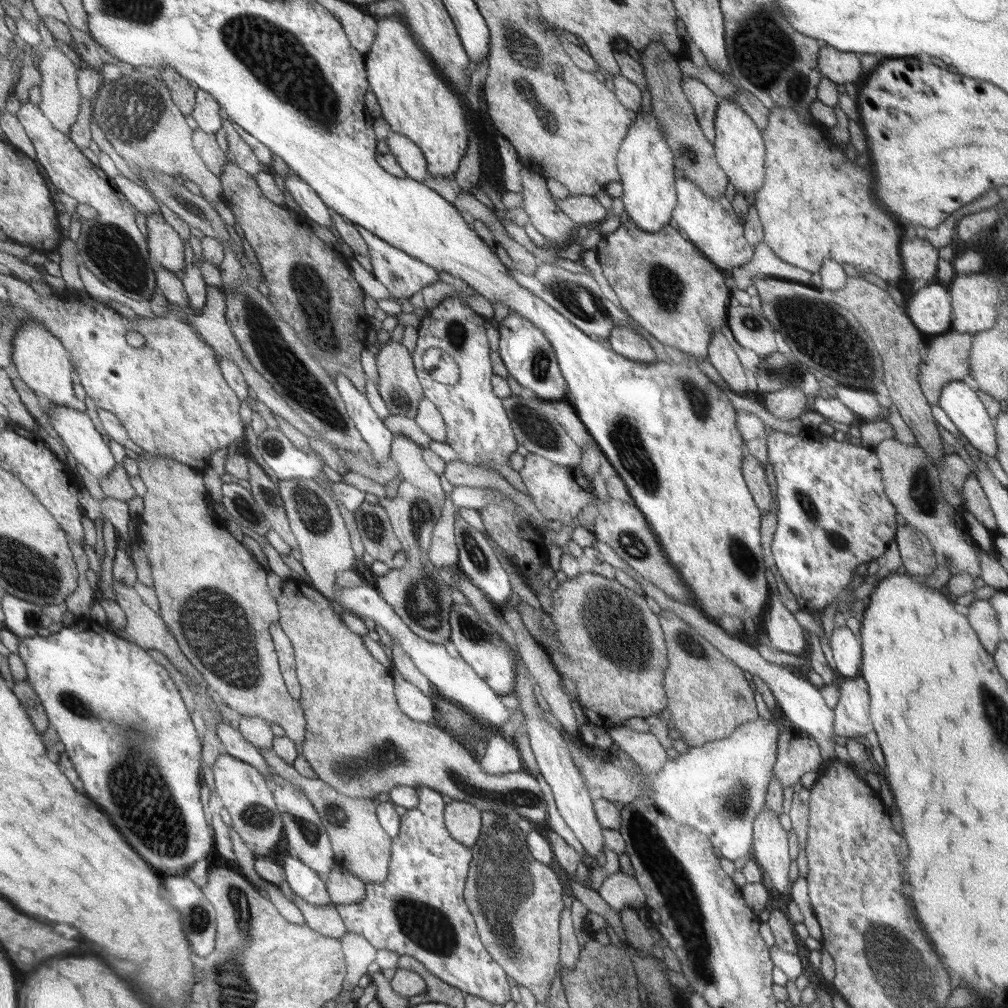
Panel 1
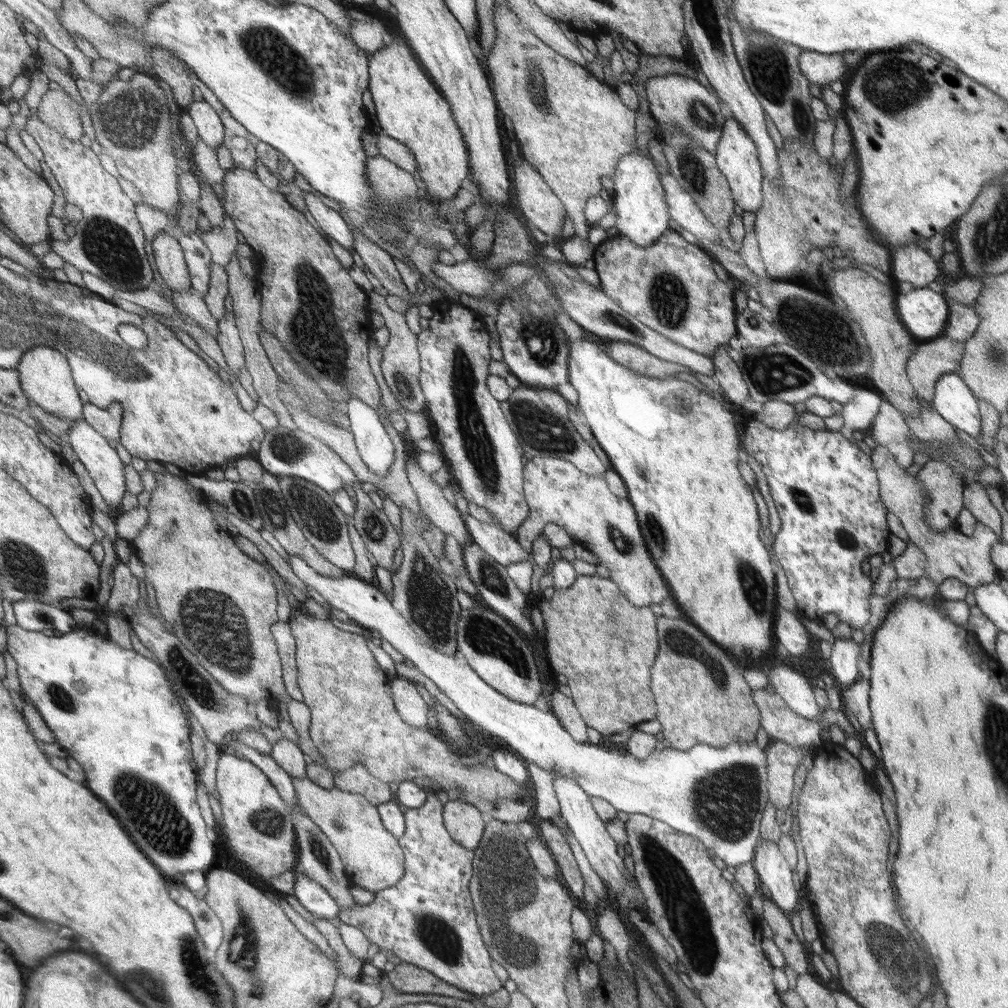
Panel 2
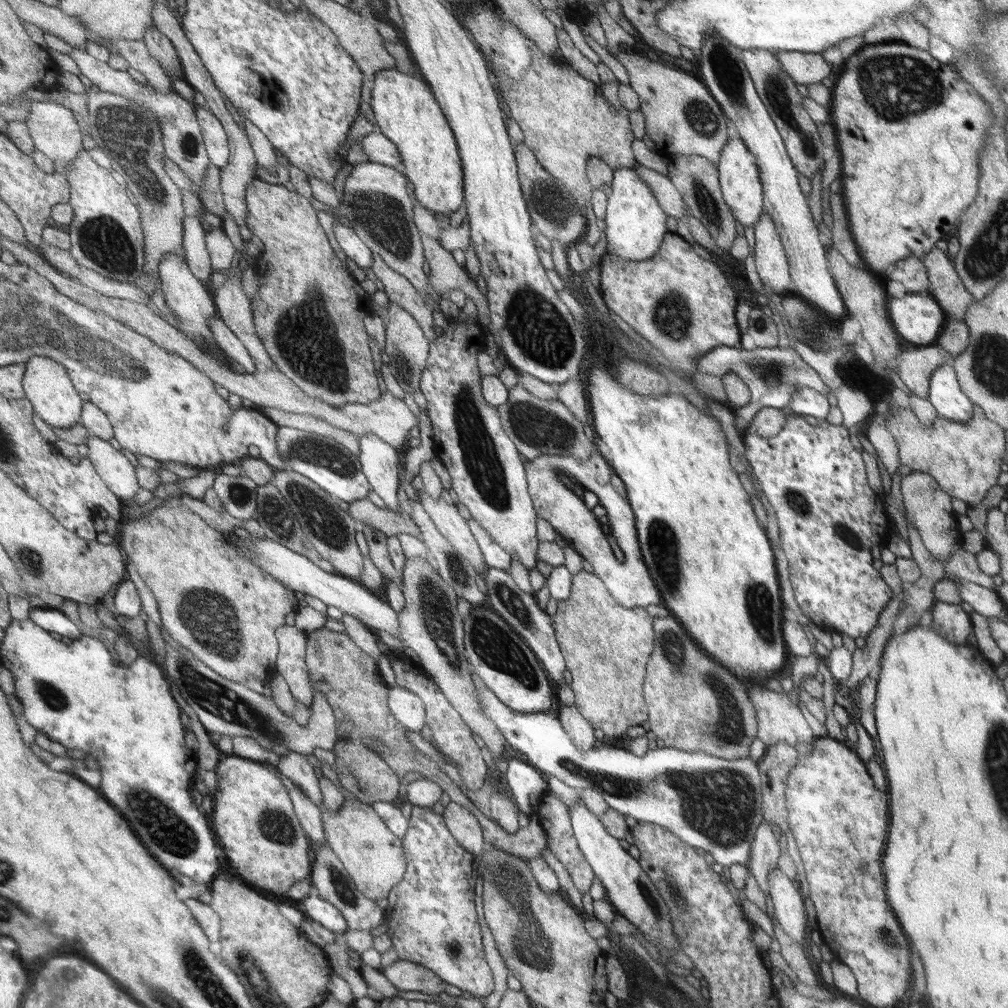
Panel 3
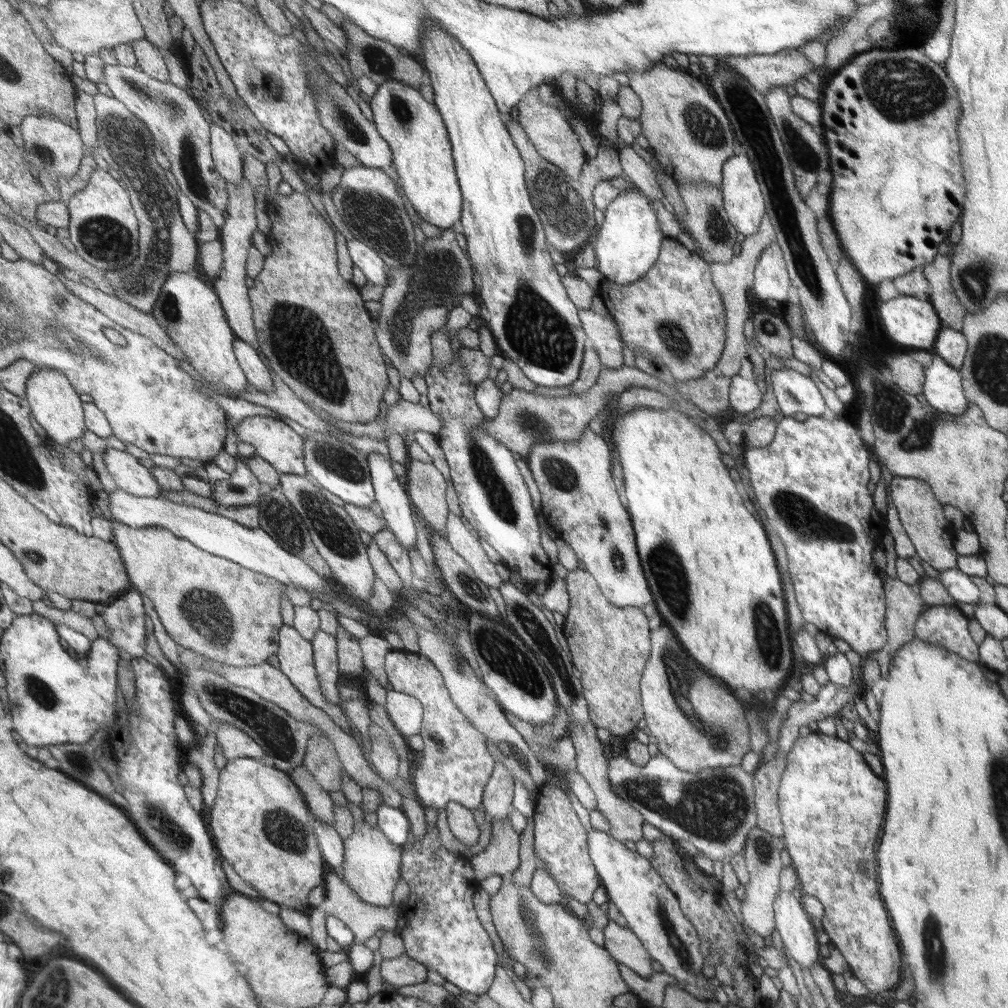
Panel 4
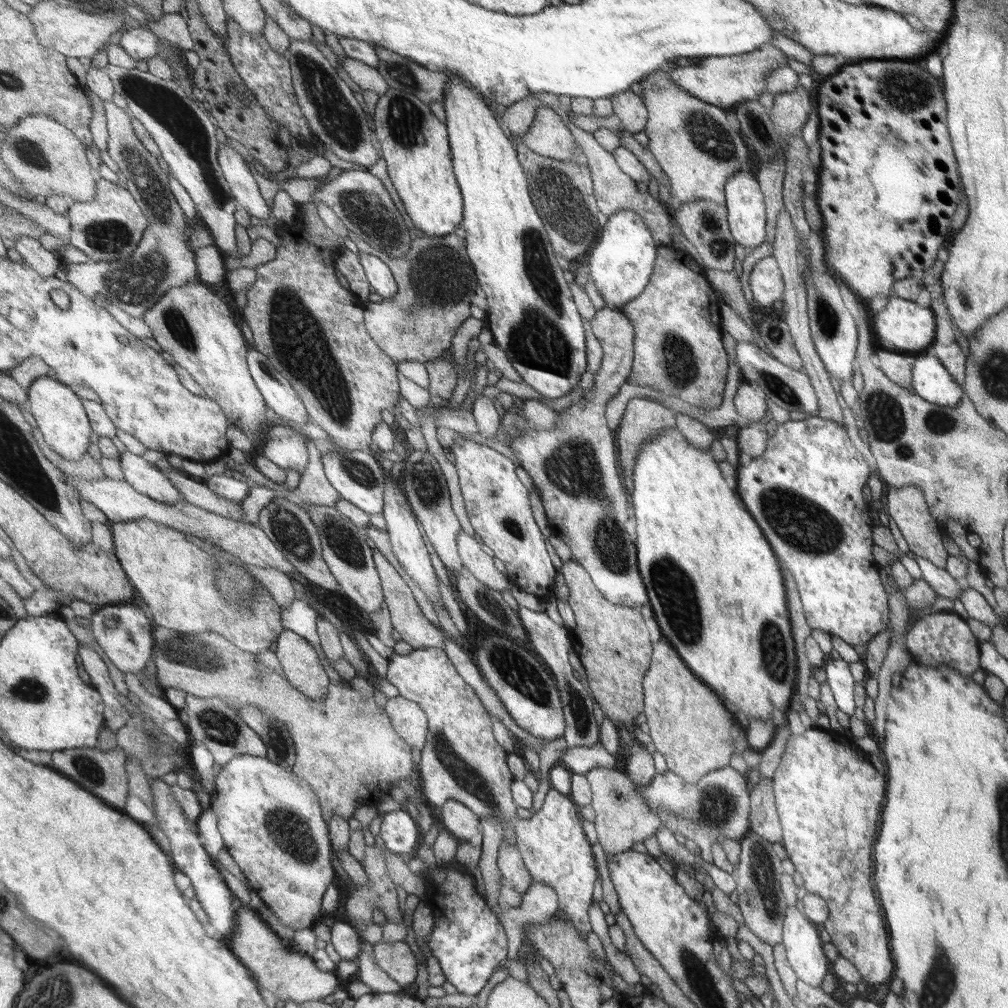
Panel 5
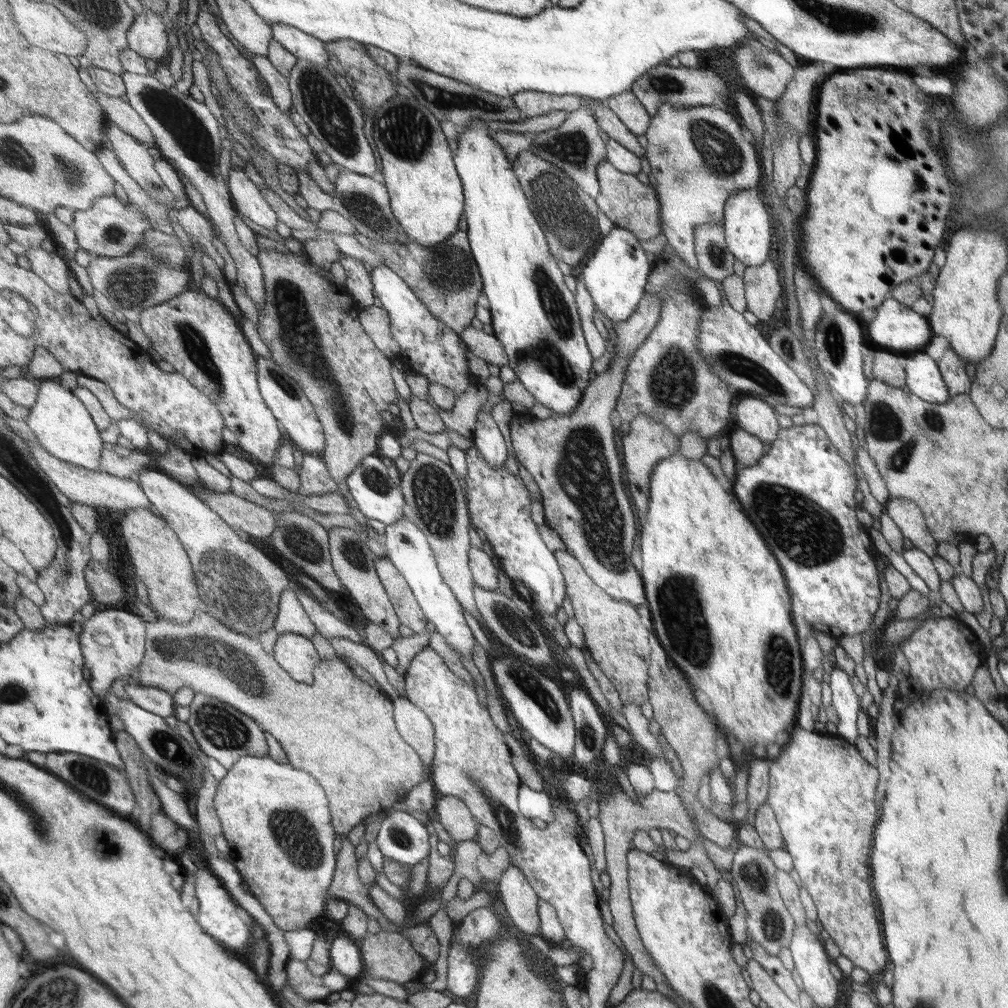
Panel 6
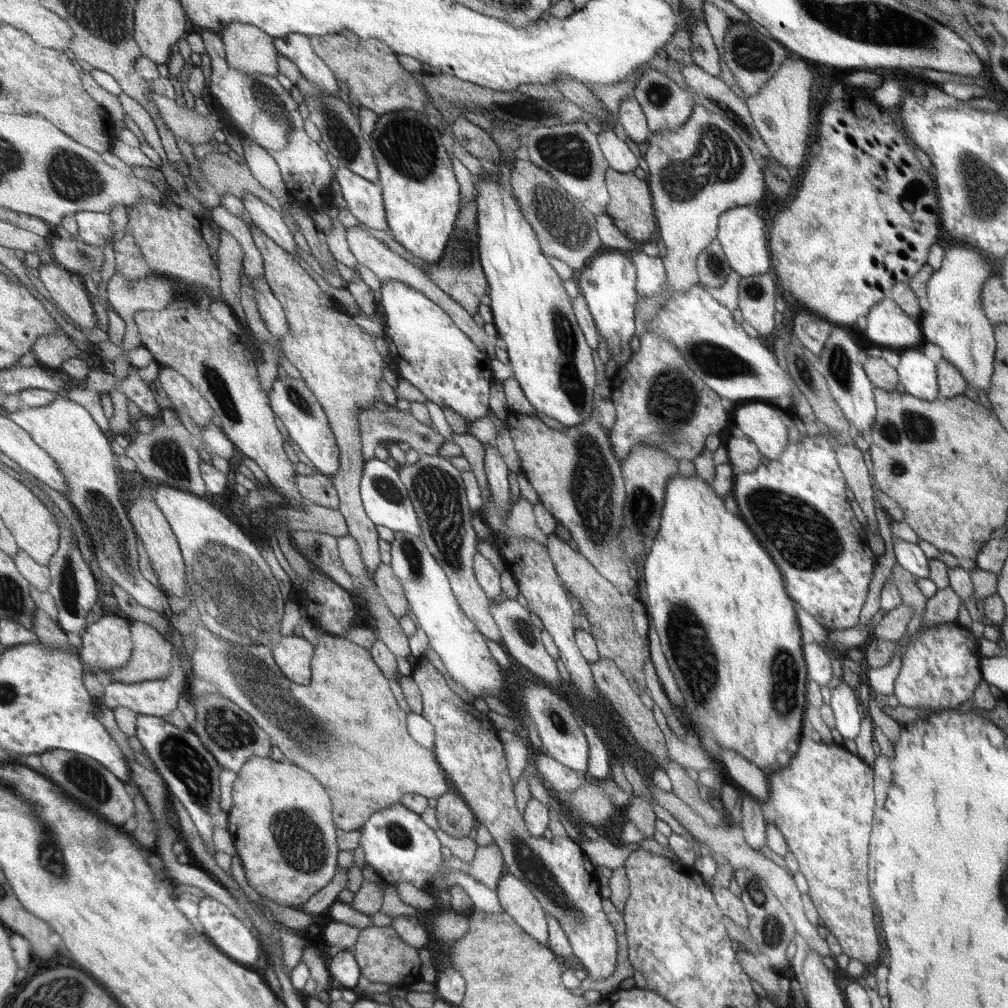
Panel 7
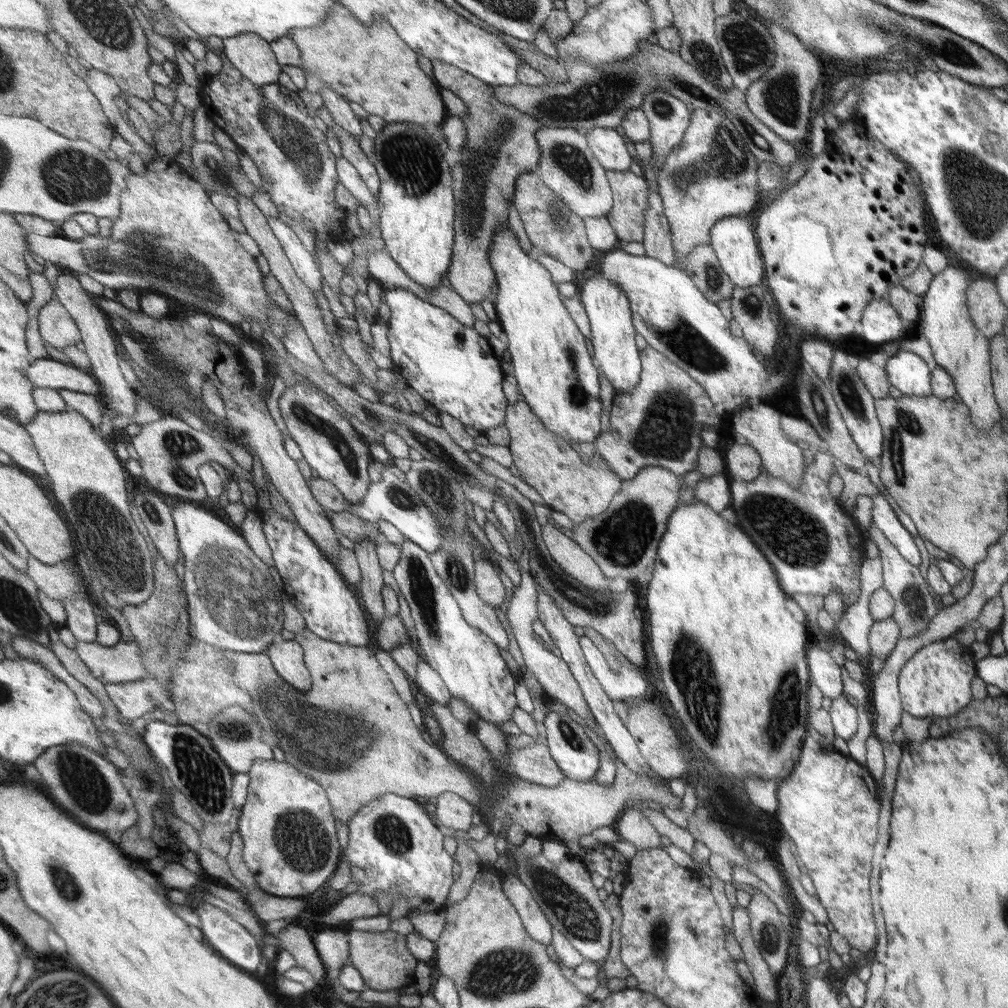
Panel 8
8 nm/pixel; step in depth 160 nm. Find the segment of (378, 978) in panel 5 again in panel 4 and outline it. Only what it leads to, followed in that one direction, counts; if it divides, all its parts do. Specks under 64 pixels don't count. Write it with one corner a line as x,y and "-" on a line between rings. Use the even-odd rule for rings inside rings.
332,868
325,878
324,886
327,887
327,900
311,910
309,913
310,921
313,929
312,944
319,951
327,951
327,936
328,928
326,919
329,916
335,916
341,919
353,932
356,937
356,944
367,944
369,938
374,938
377,934
377,930
381,928
385,930
399,929
397,920
399,920
400,906
389,906
389,908
379,908
379,906
373,906
364,902
364,900
357,894
353,887
349,886
349,883
345,882
343,873
339,869

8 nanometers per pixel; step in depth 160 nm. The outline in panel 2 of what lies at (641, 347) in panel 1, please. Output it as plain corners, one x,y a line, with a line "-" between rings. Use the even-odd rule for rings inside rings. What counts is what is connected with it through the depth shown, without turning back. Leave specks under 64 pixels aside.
627,341
612,342
608,354
621,366
651,378
674,376
681,370
679,364
659,360
655,355

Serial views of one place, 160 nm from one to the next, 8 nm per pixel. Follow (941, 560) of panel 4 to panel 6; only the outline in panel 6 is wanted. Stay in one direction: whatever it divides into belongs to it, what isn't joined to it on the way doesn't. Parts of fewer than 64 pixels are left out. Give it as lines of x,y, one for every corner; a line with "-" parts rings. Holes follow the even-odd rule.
889,498
883,507
901,531
903,539
909,540
913,549
922,550
930,559
937,556
937,543
926,528
926,522
919,507
906,498

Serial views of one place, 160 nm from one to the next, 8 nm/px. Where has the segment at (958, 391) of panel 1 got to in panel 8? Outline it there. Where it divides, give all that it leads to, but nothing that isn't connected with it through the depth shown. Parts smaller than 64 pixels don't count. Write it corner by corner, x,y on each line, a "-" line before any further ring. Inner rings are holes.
899,351
886,360
887,378
903,396
932,395
931,375
927,364
914,353

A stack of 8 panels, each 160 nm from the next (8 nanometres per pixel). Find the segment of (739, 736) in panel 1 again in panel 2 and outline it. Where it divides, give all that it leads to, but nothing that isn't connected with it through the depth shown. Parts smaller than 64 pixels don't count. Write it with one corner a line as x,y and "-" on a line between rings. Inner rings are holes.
293,554
289,555
288,561
297,574
295,577
319,592
329,605
347,613
366,631
377,630
433,681
467,720
478,729
498,736
526,761
575,779
586,794
606,800
621,817
644,814
668,824
677,832
695,837
705,848
713,850
726,866
737,867
752,862
760,841
760,819
769,803
767,755
755,739
735,741
719,748
703,743
684,751
655,748
643,760
589,742
577,742
550,708
515,702
482,680
471,665
457,664
453,656
427,644
375,583
359,579
352,573
343,578
329,578
309,566
304,558

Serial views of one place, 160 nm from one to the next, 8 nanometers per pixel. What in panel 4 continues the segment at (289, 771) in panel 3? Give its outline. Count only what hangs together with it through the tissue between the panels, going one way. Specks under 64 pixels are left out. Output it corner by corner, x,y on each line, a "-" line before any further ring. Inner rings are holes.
305,765
298,766
290,774
296,785
303,791
313,816
334,826
335,804
329,792
321,786

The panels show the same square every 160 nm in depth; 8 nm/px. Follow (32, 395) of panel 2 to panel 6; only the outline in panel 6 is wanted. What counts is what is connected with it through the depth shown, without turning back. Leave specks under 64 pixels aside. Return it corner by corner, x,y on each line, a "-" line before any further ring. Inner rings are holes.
40,381
37,404
29,409
25,422
35,432
41,447
53,456
86,470
101,472
101,451
105,442
88,408
73,392
63,388
62,382

